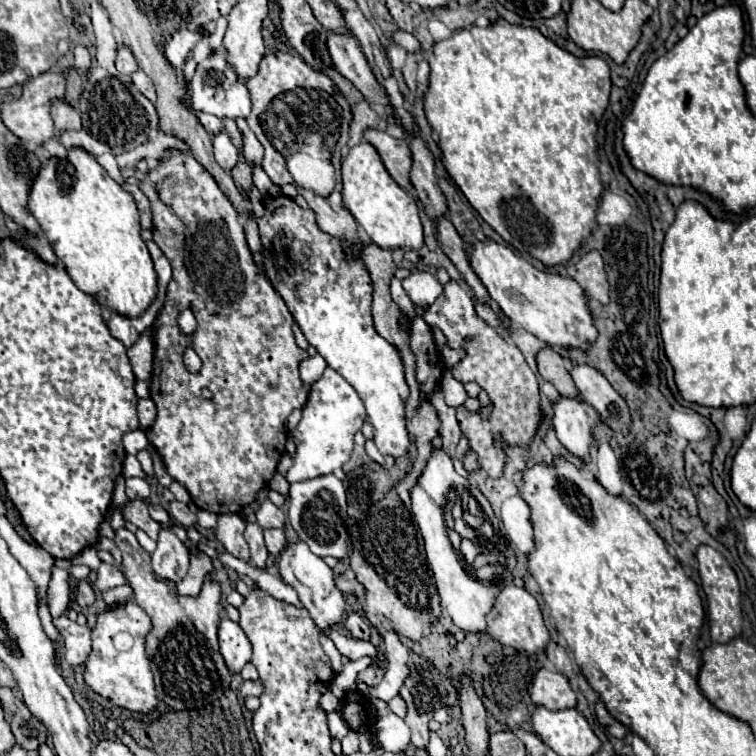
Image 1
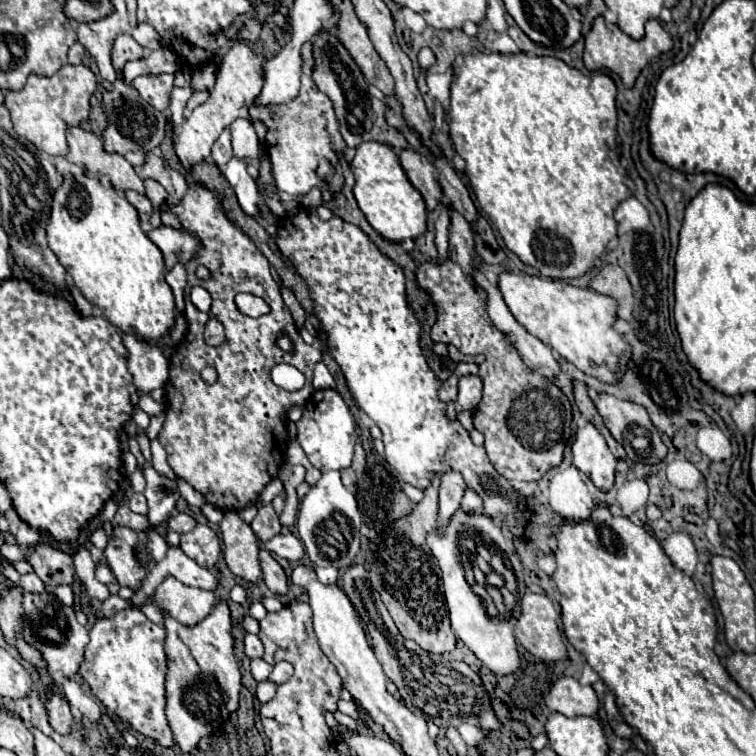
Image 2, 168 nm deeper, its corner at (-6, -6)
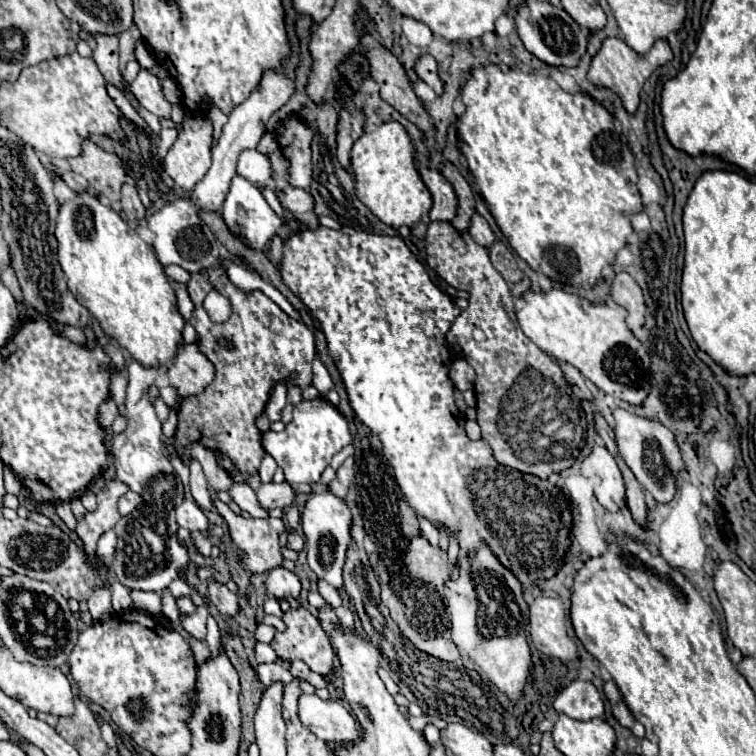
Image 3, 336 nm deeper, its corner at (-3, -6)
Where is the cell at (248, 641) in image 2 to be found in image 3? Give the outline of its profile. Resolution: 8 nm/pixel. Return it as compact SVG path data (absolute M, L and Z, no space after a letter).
M259 623L259 625L257 625L257 631L255 631L255 639L257 639L257 641L269 643L269 641L273 639L273 635L275 635L275 627L265 625L265 623Z

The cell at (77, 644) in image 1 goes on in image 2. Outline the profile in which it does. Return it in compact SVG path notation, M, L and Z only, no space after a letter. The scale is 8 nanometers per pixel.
M24 593L22 607L26 613L26 627L22 637L42 653L42 657L48 663L48 673L54 677L56 675L74 677L80 669L80 663L84 661L84 647L88 645L90 635L88 629L76 621L72 607L58 603L54 595L46 595L46 593L42 595Z

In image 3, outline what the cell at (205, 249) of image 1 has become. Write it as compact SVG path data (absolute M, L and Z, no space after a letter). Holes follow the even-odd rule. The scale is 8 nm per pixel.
M219 265L219 269L207 269L199 275L191 275L187 287L195 305L193 319L189 323L193 323L195 331L199 333L201 351L211 359L217 375L203 393L183 399L175 443L179 447L189 443L203 443L213 451L229 455L239 471L255 473L265 455L265 449L261 445L261 431L255 427L255 419L263 413L273 385L281 379L287 379L289 373L299 373L299 377L293 379L291 385L311 385L311 363L315 357L313 333L303 323L289 317L261 291L239 291L227 279L223 265ZM211 289L217 289L231 301L233 313L225 323L213 323L203 309L203 299ZM221 337L229 339L233 349L219 345Z

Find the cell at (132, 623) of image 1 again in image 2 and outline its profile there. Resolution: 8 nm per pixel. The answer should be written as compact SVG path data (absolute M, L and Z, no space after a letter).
M136 607L98 619L90 631L90 643L86 647L84 663L80 665L80 675L106 709L128 721L142 735L170 747L174 745L174 737L164 715L164 639L166 637L164 631L160 631L160 625L146 619L146 615Z

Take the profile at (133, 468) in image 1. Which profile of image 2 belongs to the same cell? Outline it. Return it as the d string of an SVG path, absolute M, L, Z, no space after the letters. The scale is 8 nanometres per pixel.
M154 439L150 442L150 450L152 455L151 463L153 467L161 475L168 477L169 479L178 480L179 478L168 465L168 454L166 453L164 447L162 447L162 444L157 439Z

